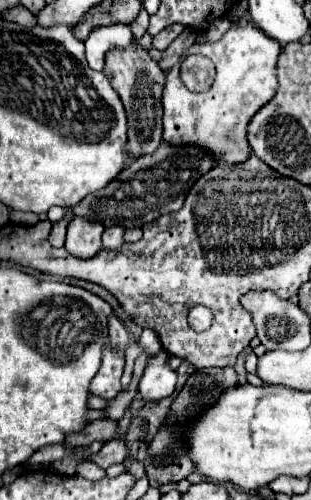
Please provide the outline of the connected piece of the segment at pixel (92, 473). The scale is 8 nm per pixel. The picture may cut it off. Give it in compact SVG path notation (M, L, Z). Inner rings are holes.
M91 460L81 462L79 468L77 468L77 472L79 472L83 478L87 478L87 480L99 480L99 478L105 476L105 470L99 468L99 466L95 466L95 462L91 462Z

